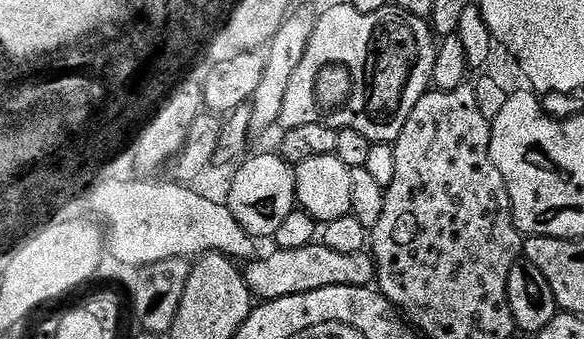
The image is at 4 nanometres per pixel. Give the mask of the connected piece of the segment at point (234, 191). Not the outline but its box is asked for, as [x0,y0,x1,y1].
[225,151,296,239]

